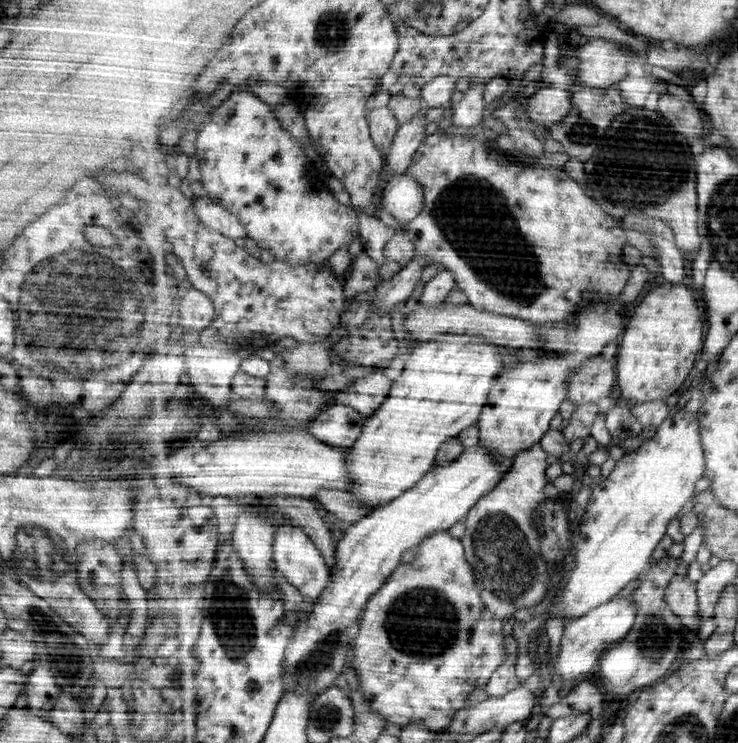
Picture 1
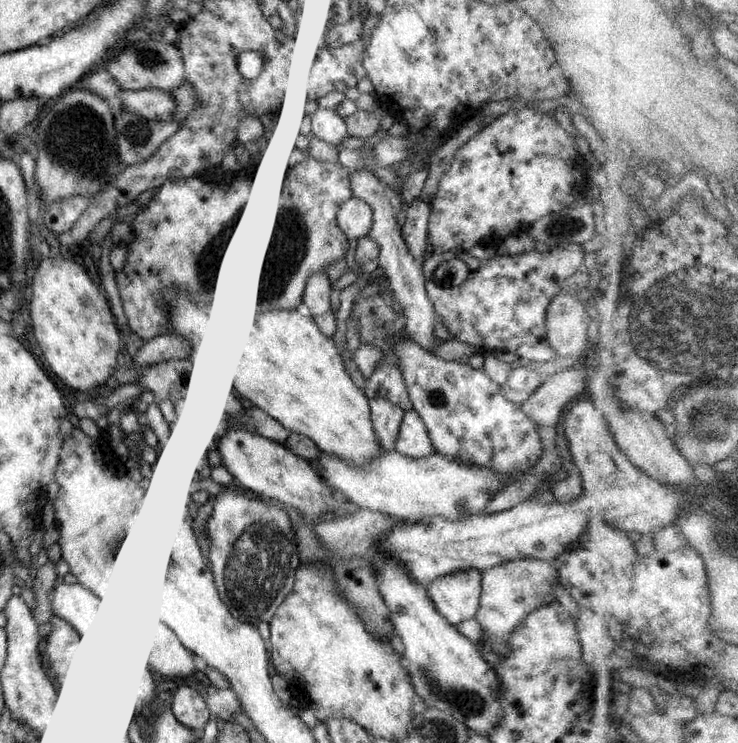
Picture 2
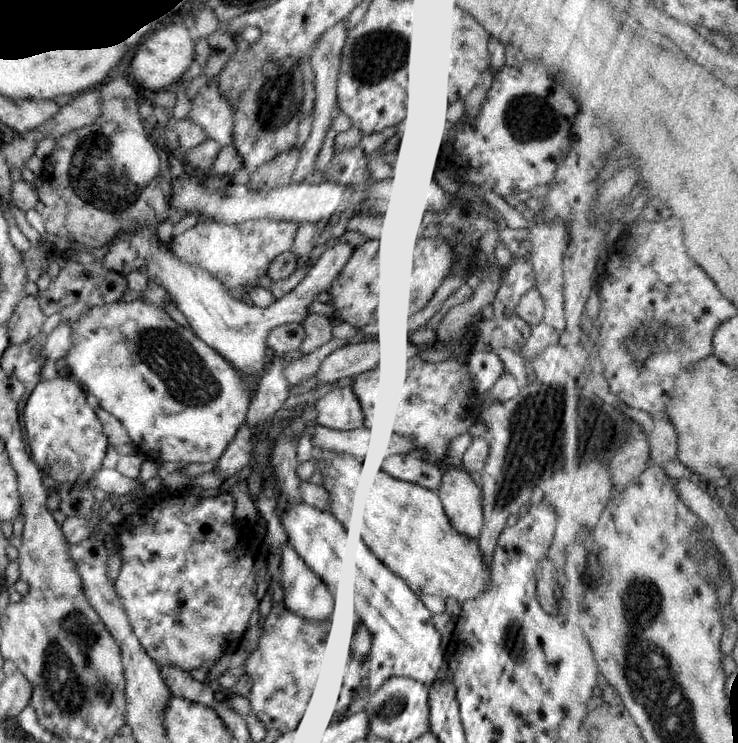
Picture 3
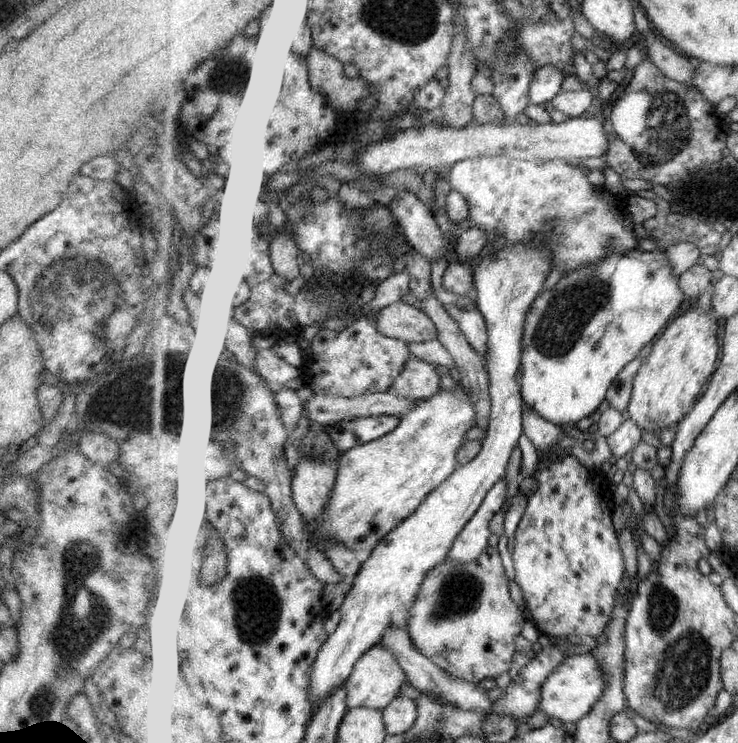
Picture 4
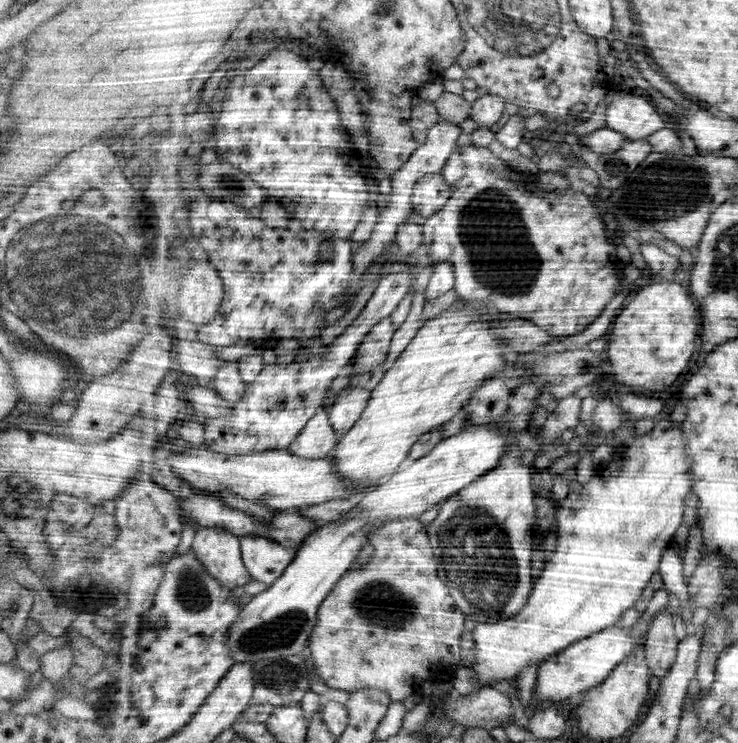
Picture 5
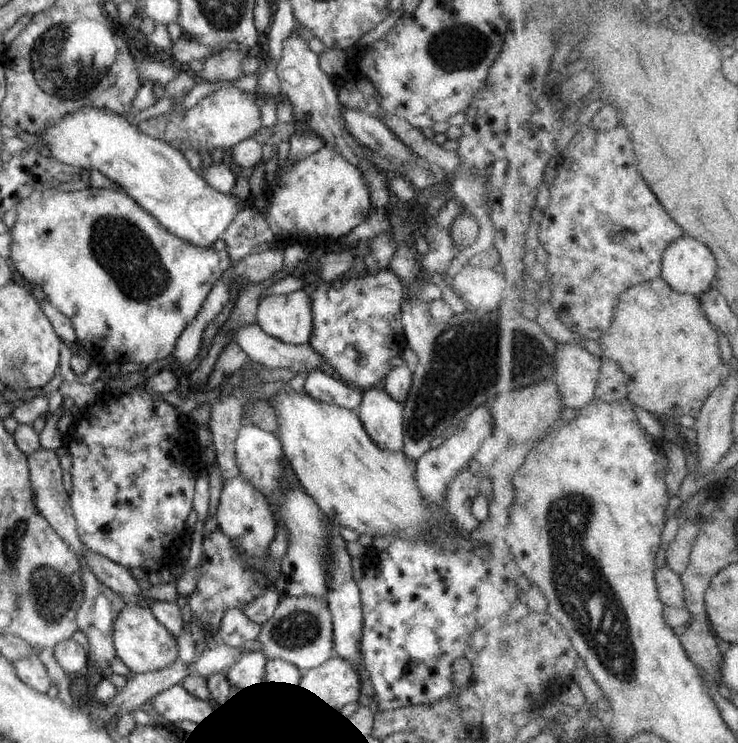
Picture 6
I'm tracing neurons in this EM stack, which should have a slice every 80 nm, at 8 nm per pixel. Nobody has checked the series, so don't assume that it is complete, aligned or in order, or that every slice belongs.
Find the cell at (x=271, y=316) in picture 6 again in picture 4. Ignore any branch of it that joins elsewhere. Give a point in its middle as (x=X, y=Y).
(x=421, y=381)

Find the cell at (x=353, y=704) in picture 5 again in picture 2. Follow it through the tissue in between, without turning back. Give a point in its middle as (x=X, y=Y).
(x=351, y=742)

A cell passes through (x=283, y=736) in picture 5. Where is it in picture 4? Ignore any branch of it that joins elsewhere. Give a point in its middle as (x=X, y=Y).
(x=362, y=733)

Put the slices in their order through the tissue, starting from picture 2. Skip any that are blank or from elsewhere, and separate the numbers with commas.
2, 5, 1, 4, 3, 6

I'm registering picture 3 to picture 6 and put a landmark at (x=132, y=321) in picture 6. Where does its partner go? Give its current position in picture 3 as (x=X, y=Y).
(x=184, y=420)

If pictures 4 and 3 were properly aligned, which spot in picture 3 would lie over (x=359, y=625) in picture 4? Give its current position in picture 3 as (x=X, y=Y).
(x=424, y=657)

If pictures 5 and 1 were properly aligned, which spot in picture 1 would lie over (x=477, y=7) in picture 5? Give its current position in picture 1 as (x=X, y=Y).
(x=406, y=3)

